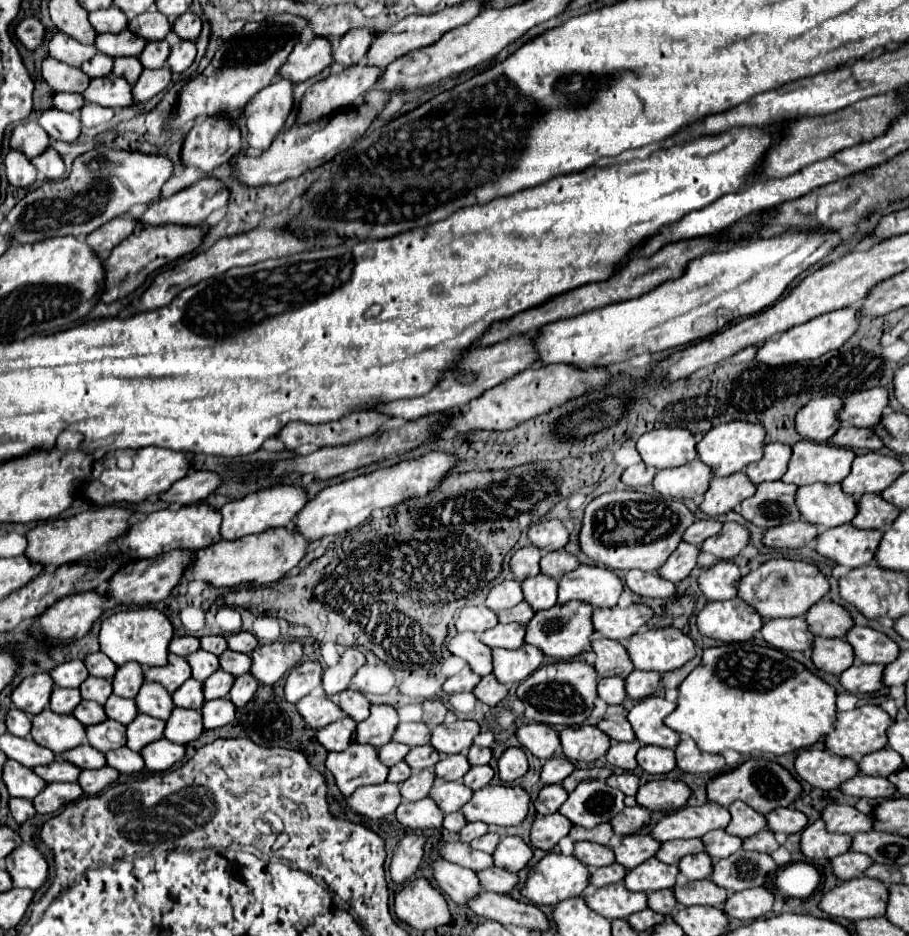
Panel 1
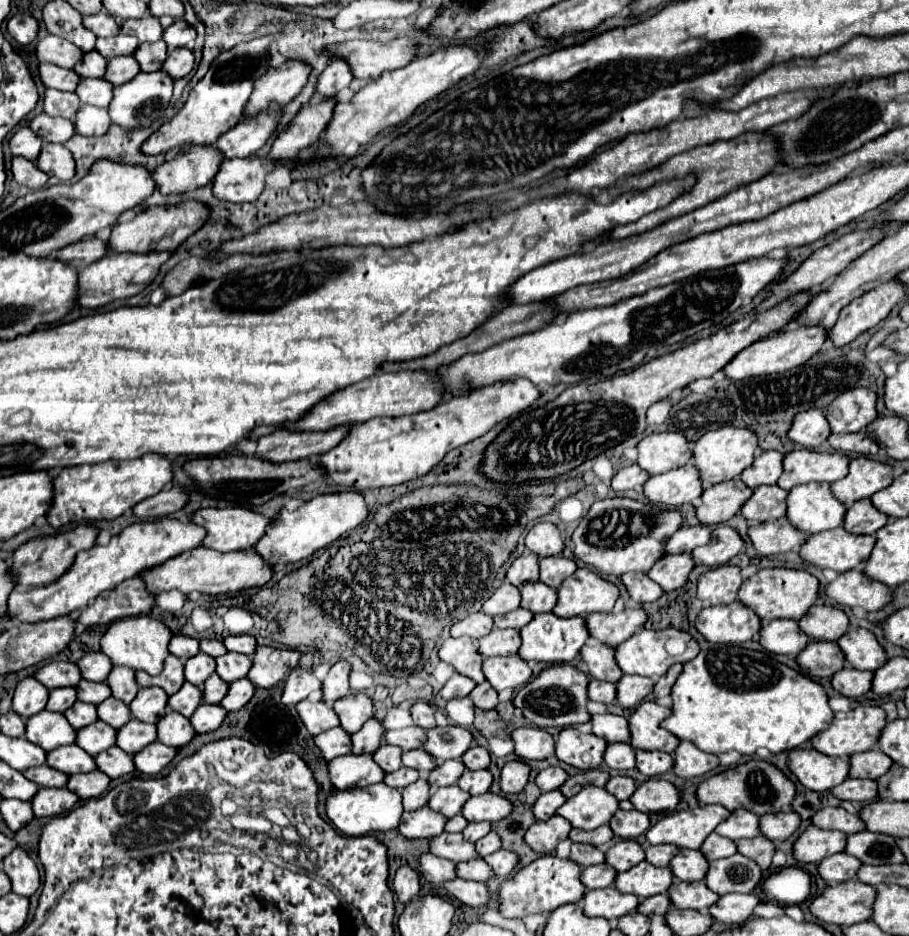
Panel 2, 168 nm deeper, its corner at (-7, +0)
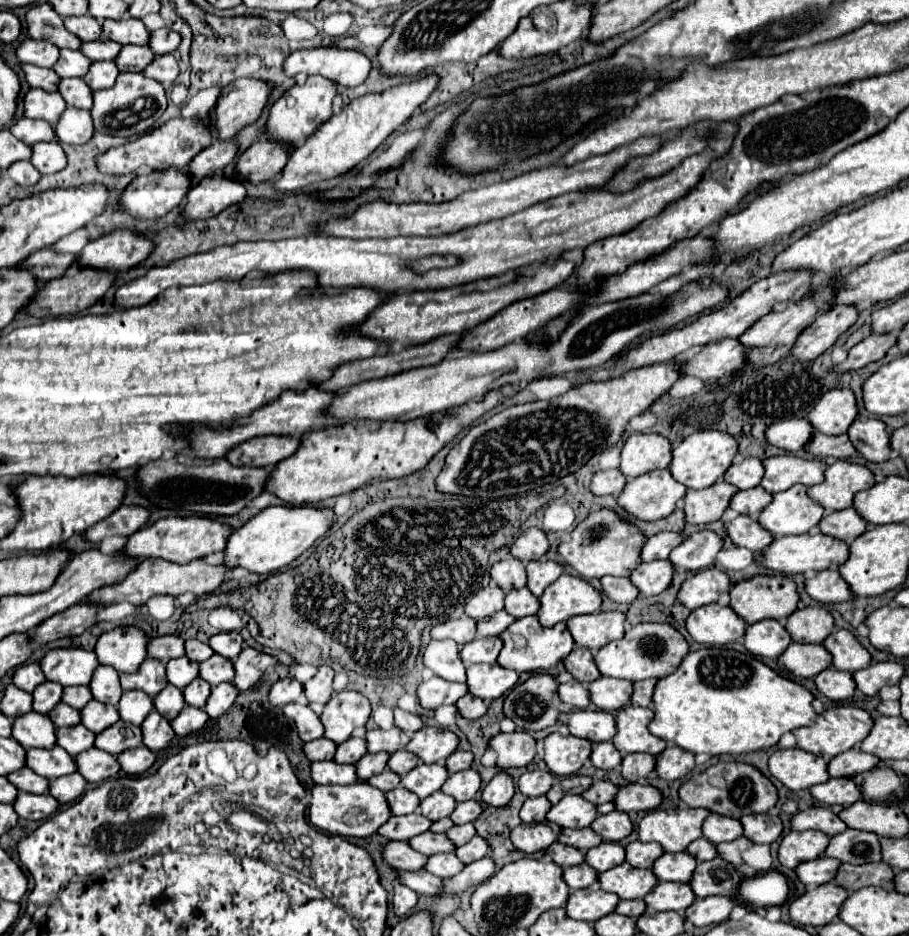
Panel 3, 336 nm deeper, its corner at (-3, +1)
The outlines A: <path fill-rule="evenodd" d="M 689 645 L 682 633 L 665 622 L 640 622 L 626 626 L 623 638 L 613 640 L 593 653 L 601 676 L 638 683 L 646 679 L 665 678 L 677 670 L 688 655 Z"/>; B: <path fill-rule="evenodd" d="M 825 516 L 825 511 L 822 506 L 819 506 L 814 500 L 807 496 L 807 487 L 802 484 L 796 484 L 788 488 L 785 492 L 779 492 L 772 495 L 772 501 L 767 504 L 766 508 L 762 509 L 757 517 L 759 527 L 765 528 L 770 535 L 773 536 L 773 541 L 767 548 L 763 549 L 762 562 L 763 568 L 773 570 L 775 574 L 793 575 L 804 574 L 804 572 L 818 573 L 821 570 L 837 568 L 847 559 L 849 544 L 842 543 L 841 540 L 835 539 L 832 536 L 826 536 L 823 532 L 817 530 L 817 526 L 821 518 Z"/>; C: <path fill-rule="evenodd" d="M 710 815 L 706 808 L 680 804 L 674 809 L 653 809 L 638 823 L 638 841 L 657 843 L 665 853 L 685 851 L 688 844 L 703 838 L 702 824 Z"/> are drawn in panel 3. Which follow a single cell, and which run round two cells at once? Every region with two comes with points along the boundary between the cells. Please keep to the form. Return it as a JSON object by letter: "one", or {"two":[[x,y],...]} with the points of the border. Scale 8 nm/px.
{"A":"one","B":{"two":[[816,530],[776,536],[774,538]]},"C":"one"}

